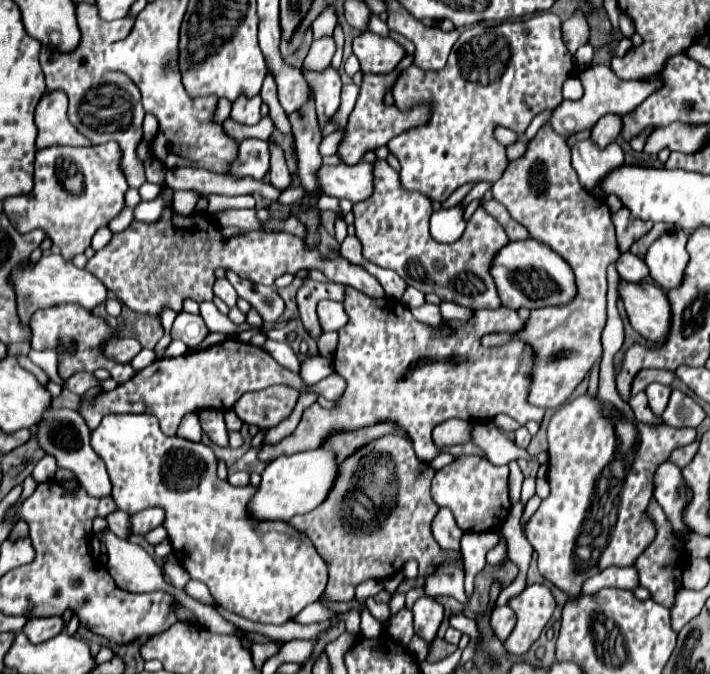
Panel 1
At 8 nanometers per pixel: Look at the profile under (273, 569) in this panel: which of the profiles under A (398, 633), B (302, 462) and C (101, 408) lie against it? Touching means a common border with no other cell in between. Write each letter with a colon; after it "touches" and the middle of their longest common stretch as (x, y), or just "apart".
A: apart
B: touches (262, 519)
C: touches (137, 413)

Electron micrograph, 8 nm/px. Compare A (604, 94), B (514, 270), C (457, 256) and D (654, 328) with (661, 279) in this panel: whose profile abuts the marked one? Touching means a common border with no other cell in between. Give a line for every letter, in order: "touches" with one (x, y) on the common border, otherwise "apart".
A: apart
B: apart
C: apart
D: touches (660, 286)

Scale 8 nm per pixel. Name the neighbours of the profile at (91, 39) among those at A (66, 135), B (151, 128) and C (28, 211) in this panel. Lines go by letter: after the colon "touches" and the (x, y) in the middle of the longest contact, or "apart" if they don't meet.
A: touches (67, 115)
B: touches (141, 126)
C: touches (119, 158)

